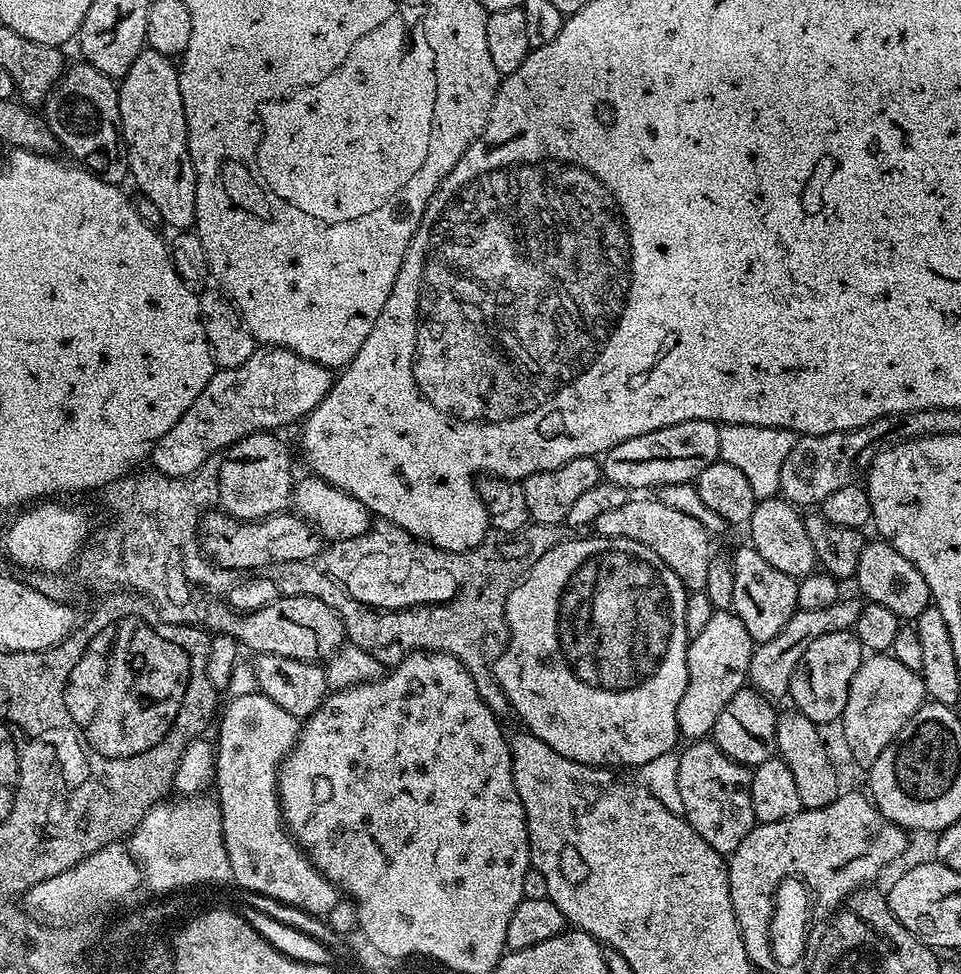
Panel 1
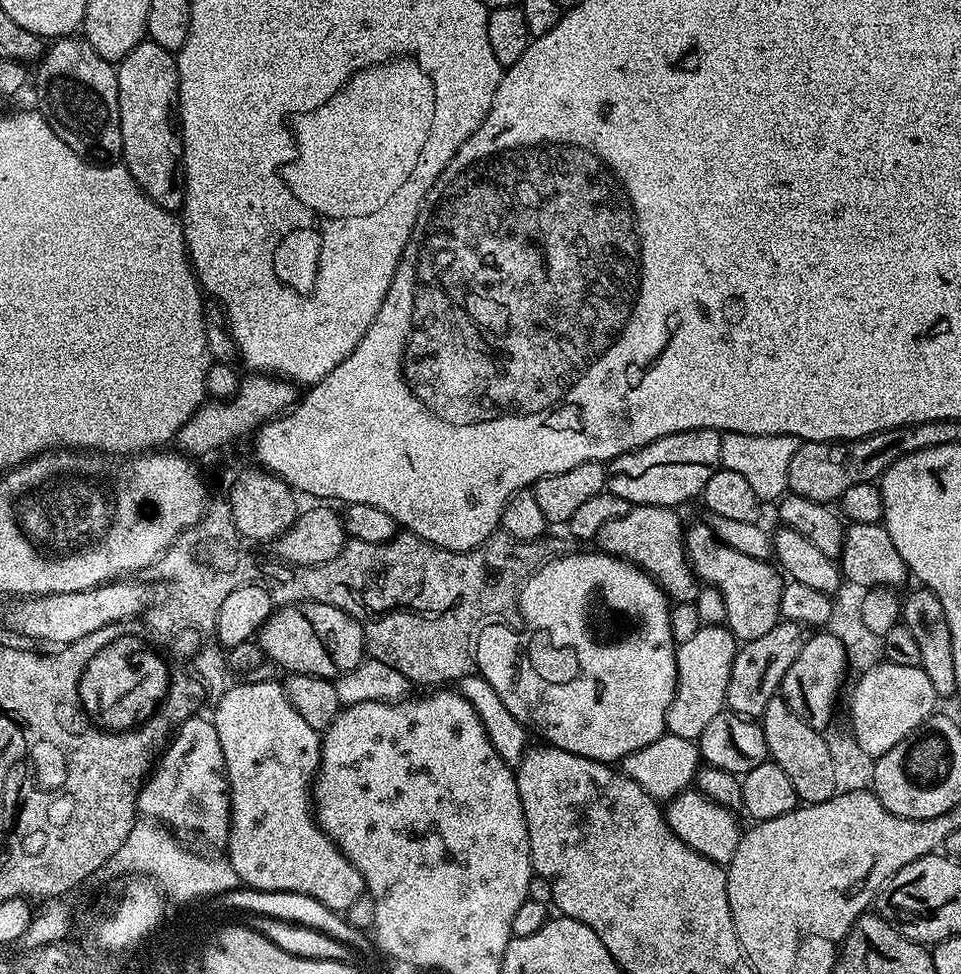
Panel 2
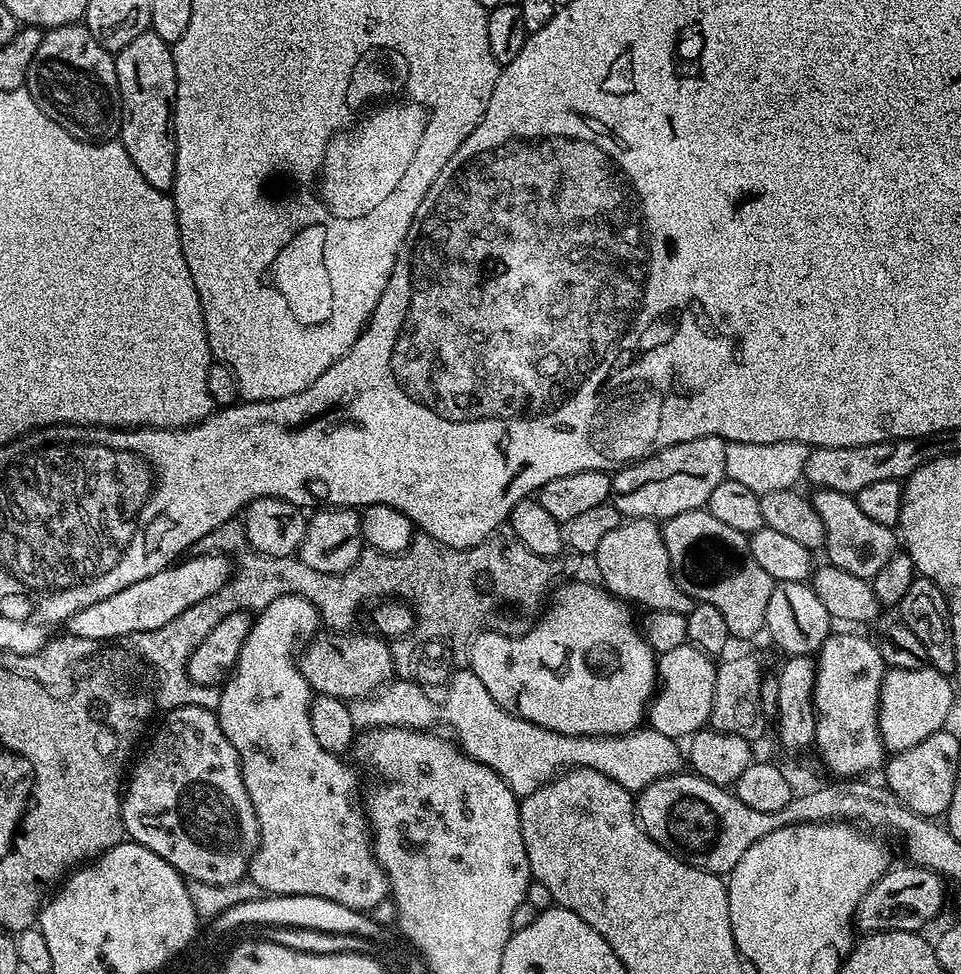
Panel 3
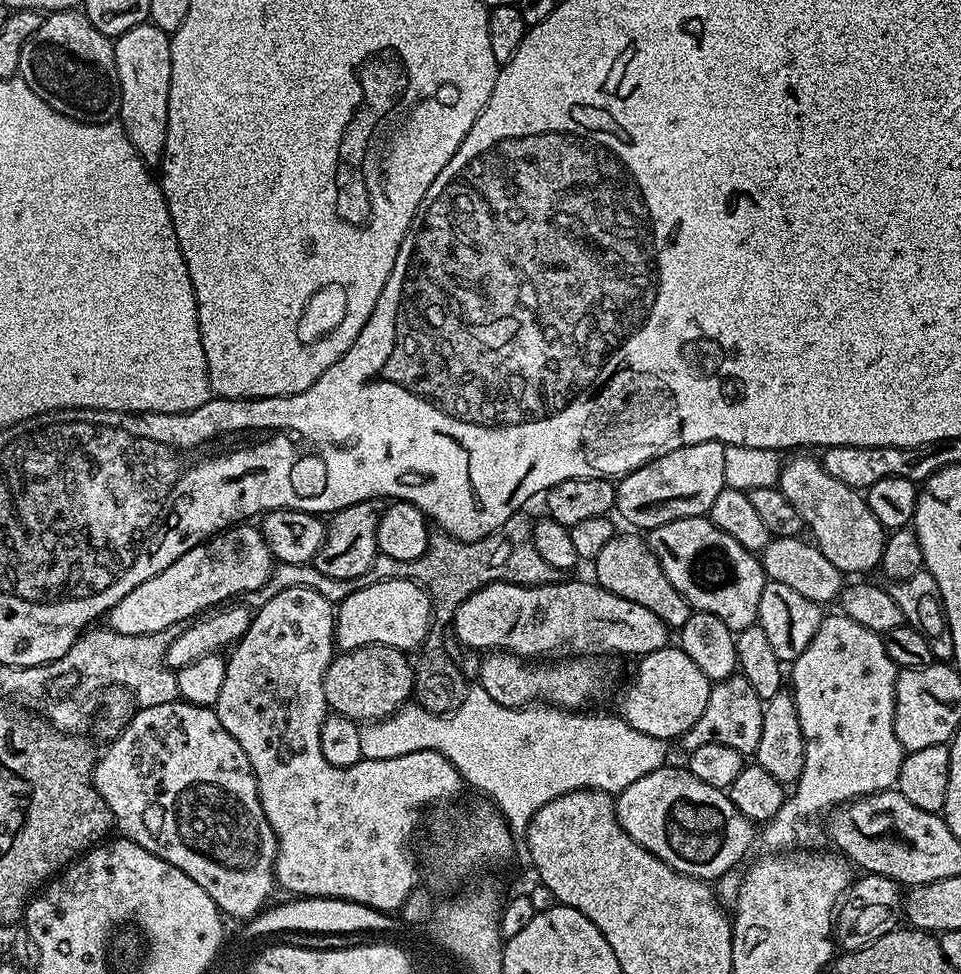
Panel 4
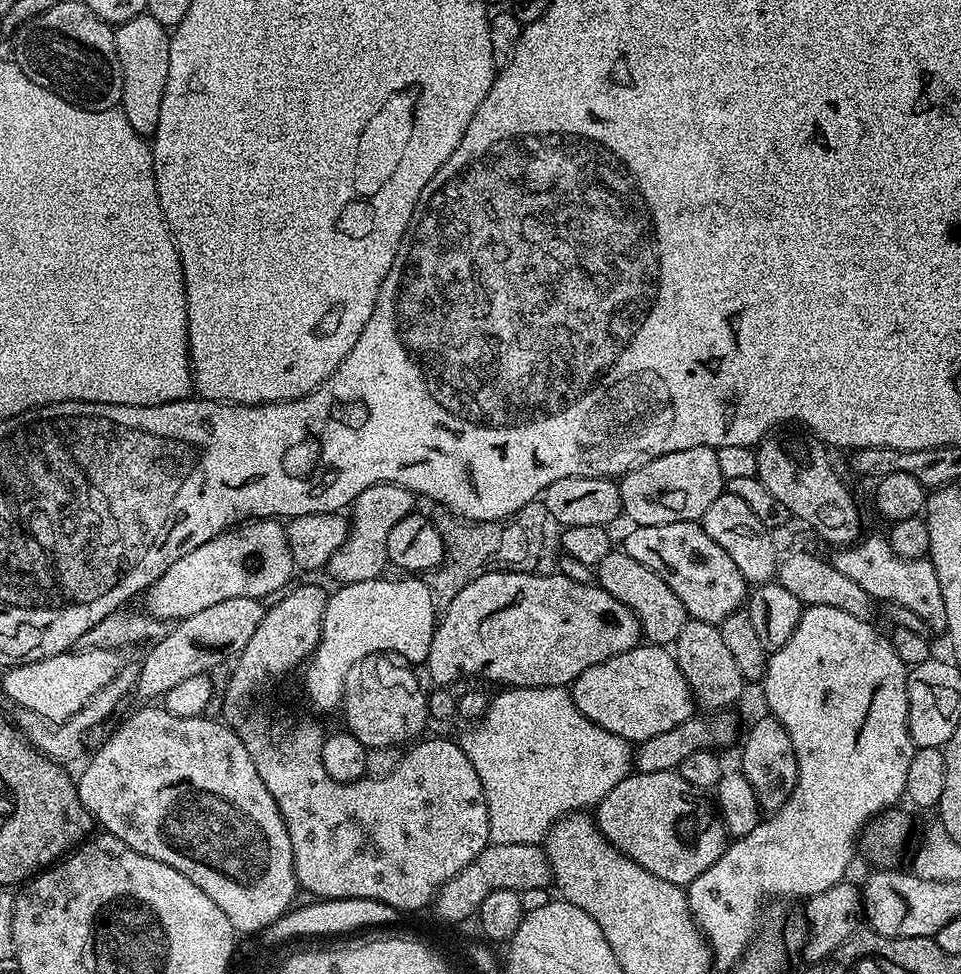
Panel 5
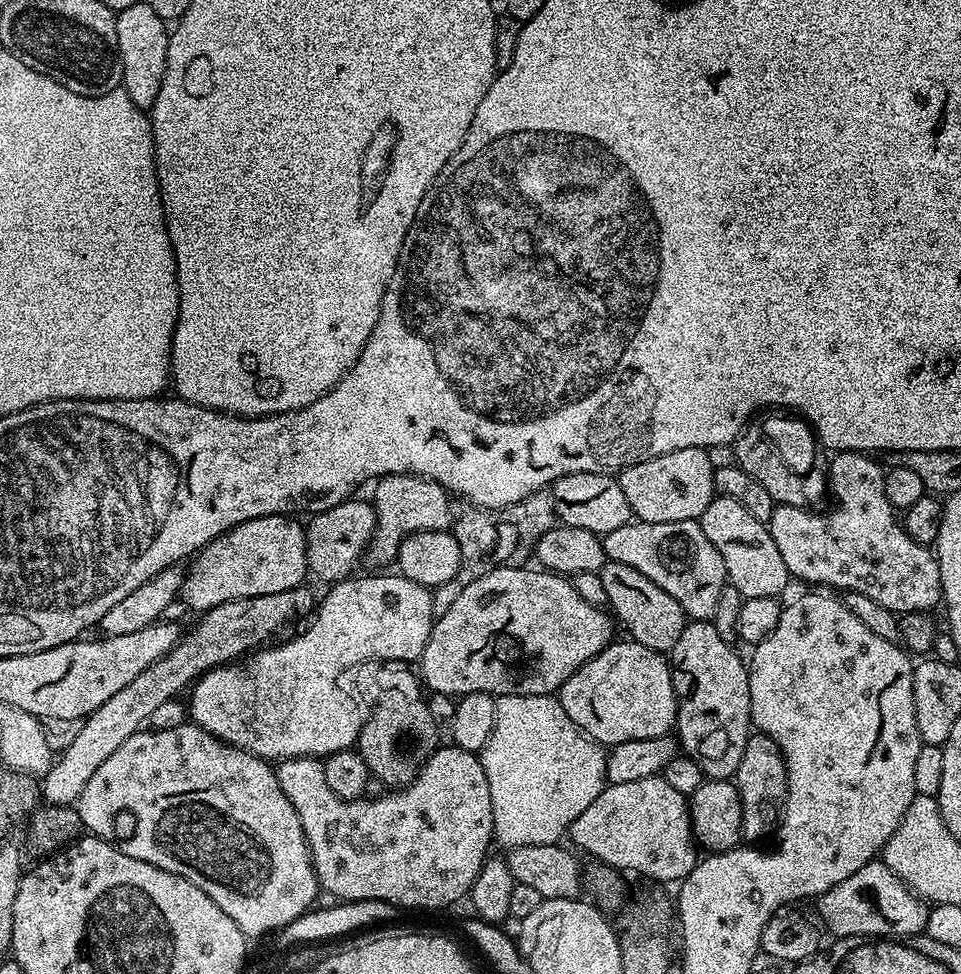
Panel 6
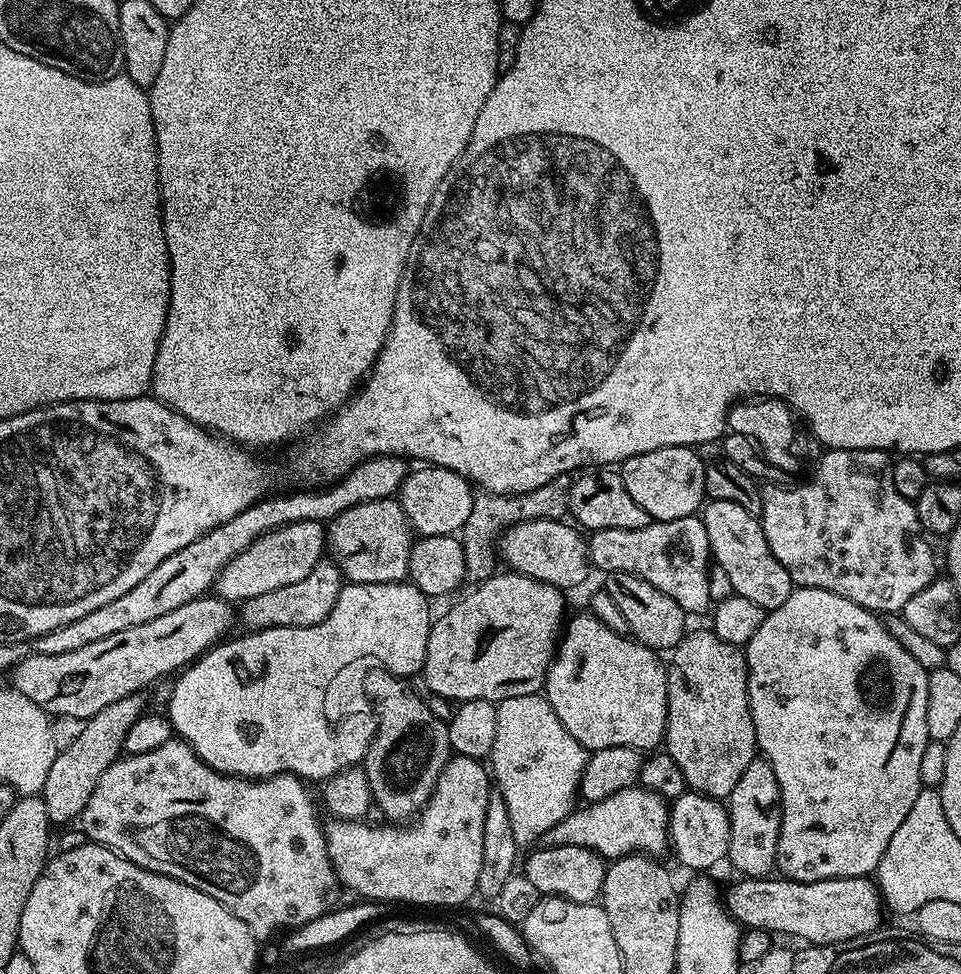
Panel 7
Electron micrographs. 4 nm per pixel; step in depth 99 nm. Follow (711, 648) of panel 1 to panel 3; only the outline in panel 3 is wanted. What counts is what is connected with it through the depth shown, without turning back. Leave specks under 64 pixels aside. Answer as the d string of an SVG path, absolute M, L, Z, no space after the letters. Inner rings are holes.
M685 642L675 650L666 650L658 656L658 687L646 713L647 723L658 734L673 738L691 738L712 719L714 682L717 661L708 653Z

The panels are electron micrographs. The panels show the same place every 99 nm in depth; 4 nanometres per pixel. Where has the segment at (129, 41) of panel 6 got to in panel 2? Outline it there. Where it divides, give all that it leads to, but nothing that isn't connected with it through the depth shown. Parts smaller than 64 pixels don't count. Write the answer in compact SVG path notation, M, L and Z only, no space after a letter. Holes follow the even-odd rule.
M145 38L119 61L116 77L122 126L122 163L134 182L138 182L138 186L153 202L167 212L179 213L184 207L184 143L178 127L180 79L176 69L176 56Z

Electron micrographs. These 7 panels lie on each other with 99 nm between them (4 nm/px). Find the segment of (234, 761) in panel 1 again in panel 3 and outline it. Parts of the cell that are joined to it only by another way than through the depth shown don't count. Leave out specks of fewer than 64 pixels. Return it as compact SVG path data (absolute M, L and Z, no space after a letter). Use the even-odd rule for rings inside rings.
M294 594L274 598L274 602L270 602L270 606L263 608L253 619L236 667L220 688L218 715L222 734L230 738L230 746L234 746L240 759L242 782L246 782L246 794L250 794L260 827L260 845L248 867L250 879L267 894L317 896L367 913L389 899L388 875L381 870L372 853L370 825L362 803L362 792L360 796L357 769L351 763L343 764L345 761L341 757L322 750L318 738L314 738L314 730L310 726L314 693L294 659L298 645L311 640L321 628L320 612L306 602L306 598Z

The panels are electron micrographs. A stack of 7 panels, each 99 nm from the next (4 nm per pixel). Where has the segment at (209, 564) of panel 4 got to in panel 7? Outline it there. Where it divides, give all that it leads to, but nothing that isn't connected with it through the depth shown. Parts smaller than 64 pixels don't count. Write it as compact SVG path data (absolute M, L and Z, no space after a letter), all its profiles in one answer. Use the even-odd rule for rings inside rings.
M298 521L286 524L258 537L248 549L242 550L216 576L215 595L229 602L243 602L258 598L258 594L270 594L278 586L290 586L306 578L310 570L326 552L326 528L314 521Z

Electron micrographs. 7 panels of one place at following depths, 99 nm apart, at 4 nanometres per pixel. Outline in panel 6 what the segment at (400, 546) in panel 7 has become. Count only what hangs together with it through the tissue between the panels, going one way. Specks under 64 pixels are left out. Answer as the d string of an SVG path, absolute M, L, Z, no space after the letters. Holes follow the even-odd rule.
M349 498L343 500L341 504L338 506L330 506L330 510L322 510L321 512L315 513L311 517L312 521L307 521L306 527L304 529L304 533L306 534L306 562L308 563L308 571L314 577L317 576L320 580L325 580L325 585L331 586L333 584L340 583L341 580L347 580L349 577L353 575L357 571L356 567L359 566L360 560L362 564L362 557L368 551L368 543L370 542L370 538L374 534L374 530L376 529L376 509L372 507L371 503L367 499L364 500L356 500L357 498Z

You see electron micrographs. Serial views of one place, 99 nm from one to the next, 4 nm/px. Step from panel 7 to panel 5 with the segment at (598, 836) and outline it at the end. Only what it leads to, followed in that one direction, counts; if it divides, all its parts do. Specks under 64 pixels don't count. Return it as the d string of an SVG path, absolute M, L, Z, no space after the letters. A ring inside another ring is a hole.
M633 771L606 798L602 798L594 809L594 819L600 832L622 854L626 854L642 870L650 870L650 874L658 874L671 884L687 886L706 870L706 866L714 866L718 858L730 843L728 829L720 819L713 801L708 800L701 789L690 786L679 771L674 772L637 772Z

